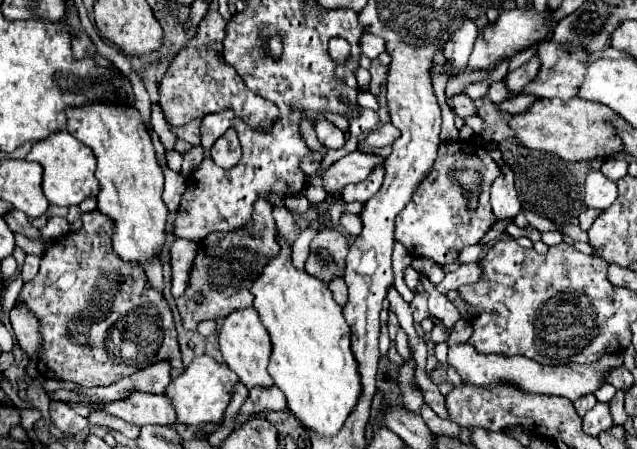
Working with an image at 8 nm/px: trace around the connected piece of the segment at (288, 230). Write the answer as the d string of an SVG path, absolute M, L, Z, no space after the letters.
M278 206L278 208L272 210L272 216L274 216L274 220L276 220L276 226L288 236L290 242L294 242L300 232L296 232L296 220L294 220L294 216L288 212L288 208L286 208L286 206Z

